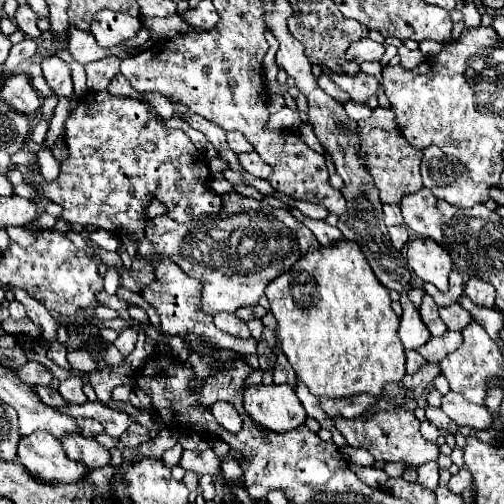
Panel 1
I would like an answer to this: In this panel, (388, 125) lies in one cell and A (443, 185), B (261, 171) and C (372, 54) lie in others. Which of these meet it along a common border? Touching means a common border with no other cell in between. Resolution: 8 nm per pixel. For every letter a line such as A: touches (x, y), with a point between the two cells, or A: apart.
A: touches (419, 169)
B: apart
C: apart

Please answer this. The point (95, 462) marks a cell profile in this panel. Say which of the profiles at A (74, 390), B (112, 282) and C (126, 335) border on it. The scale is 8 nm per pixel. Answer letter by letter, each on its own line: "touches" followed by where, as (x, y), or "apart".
A: apart
B: apart
C: apart

